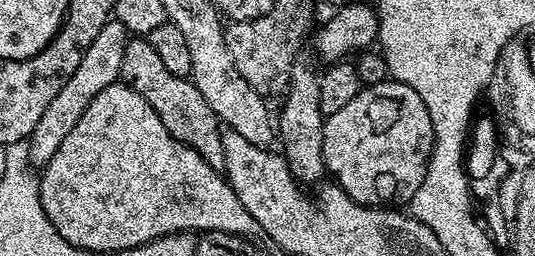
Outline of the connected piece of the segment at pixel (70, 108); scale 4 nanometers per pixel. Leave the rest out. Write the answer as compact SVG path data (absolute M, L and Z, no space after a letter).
M115 18L109 19L108 24L102 26L102 30L98 30L98 38L94 38L94 42L90 42L90 50L86 50L86 55L83 56L78 70L74 70L74 74L70 74L70 82L66 82L66 86L62 86L62 90L58 90L58 95L52 99L50 106L46 106L42 118L38 118L38 126L34 126L30 137L32 145L30 158L33 168L42 170L46 167L50 158L54 158L58 146L62 146L66 134L70 134L70 130L74 130L74 126L78 126L78 118L82 118L82 114L86 114L86 106L90 106L90 102L94 102L94 98L106 86L120 80L122 54L126 54L129 39L130 33L126 30L126 26Z

